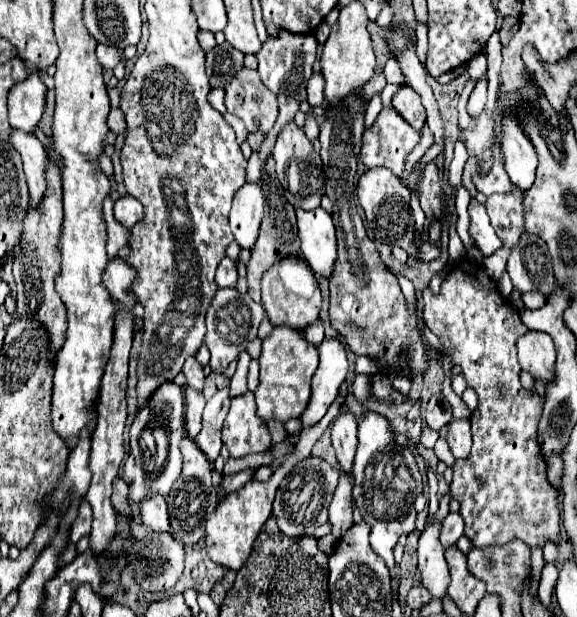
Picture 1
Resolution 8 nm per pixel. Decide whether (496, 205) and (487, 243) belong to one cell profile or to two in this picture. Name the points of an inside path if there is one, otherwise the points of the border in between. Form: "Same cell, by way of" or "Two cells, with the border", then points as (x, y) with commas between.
Two cells, with the border (484, 205), (487, 215), (490, 217), (491, 225), (497, 237), (503, 242), (503, 246)

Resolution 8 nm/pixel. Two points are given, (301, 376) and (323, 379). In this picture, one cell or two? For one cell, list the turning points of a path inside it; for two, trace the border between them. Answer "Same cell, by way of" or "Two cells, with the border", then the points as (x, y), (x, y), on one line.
Two cells, with the border (300, 418), (305, 409), (308, 409), (309, 401), (311, 400), (312, 378), (320, 363), (318, 346)

